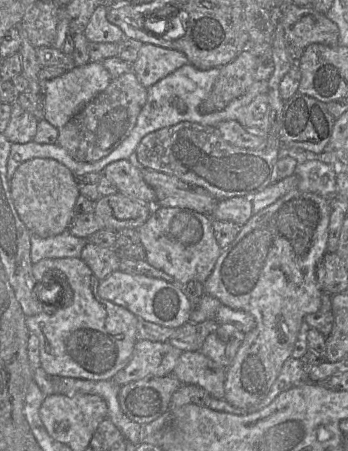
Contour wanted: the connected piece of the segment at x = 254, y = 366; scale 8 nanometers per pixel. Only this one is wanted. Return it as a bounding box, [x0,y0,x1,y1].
[204,188,330,408]

